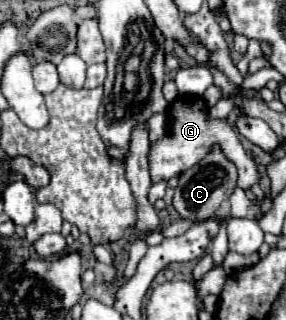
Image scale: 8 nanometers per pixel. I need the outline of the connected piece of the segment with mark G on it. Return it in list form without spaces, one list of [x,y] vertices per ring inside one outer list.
[[[180,95],[176,97],[168,107],[168,131],[164,137],[156,139],[150,145],[150,177],[152,183],[168,181],[172,177],[182,175],[192,165],[198,165],[214,147],[220,147],[220,151],[232,161],[238,169],[238,187],[248,191],[254,183],[258,183],[258,171],[256,163],[244,153],[244,145],[236,133],[236,129],[228,123],[228,119],[210,119],[208,107],[202,97],[192,95]]]

